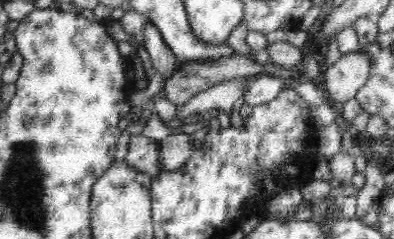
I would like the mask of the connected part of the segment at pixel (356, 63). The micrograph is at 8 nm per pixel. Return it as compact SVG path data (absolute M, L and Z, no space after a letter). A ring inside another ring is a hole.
M363 52L343 54L324 73L326 94L337 104L352 100L368 80L371 71L371 59Z

